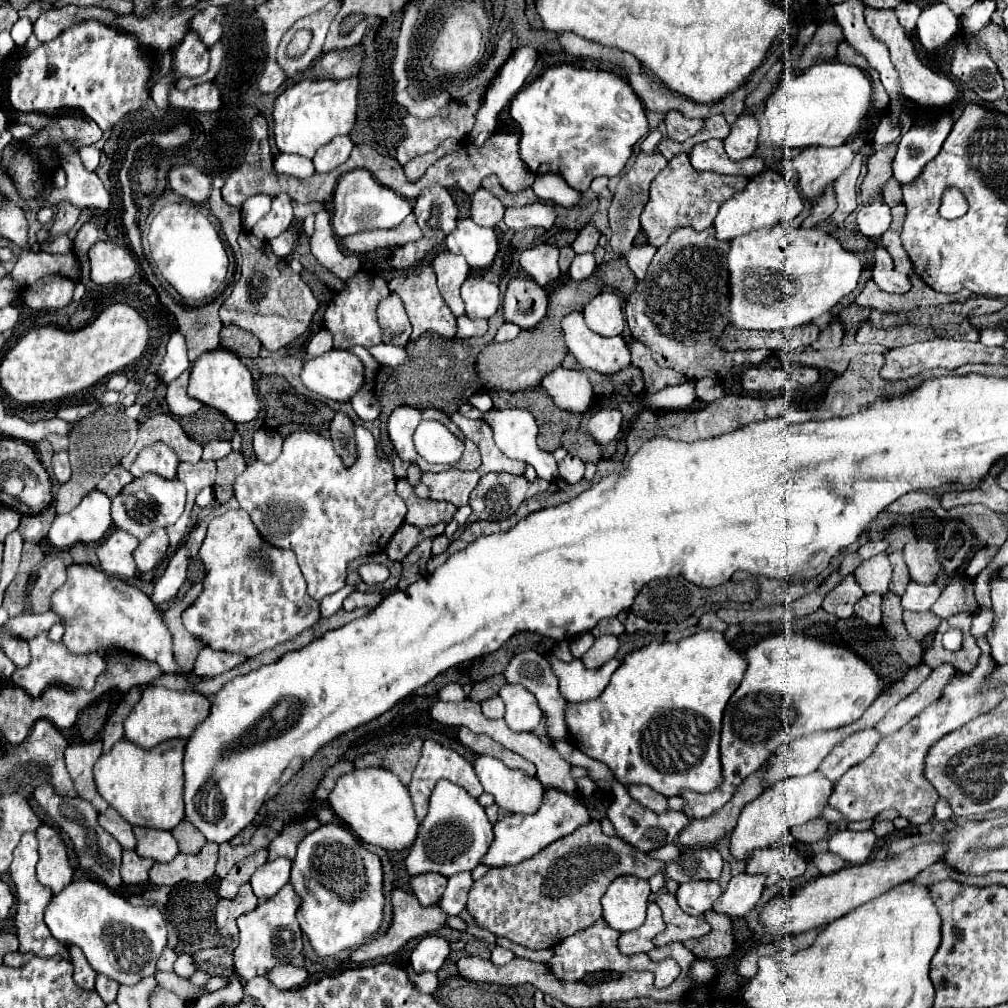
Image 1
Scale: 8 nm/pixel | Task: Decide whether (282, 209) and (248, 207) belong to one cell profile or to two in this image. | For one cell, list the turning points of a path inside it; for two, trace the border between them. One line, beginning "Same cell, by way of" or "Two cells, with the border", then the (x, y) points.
Two cells, with the border (251, 230), (261, 217), (269, 213), (273, 197)

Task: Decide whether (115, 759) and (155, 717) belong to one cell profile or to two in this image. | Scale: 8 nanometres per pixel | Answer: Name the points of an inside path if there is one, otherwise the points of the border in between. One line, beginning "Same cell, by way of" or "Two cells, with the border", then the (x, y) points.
Two cells, with the border (124, 738), (143, 749), (152, 749), (171, 739), (187, 740)

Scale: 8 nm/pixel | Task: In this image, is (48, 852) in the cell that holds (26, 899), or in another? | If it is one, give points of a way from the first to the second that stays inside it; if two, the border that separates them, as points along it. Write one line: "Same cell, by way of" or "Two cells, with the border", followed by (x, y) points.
Two cells, with the border (36, 832), (39, 842), (36, 876), (44, 886), (52, 889), (54, 894)

